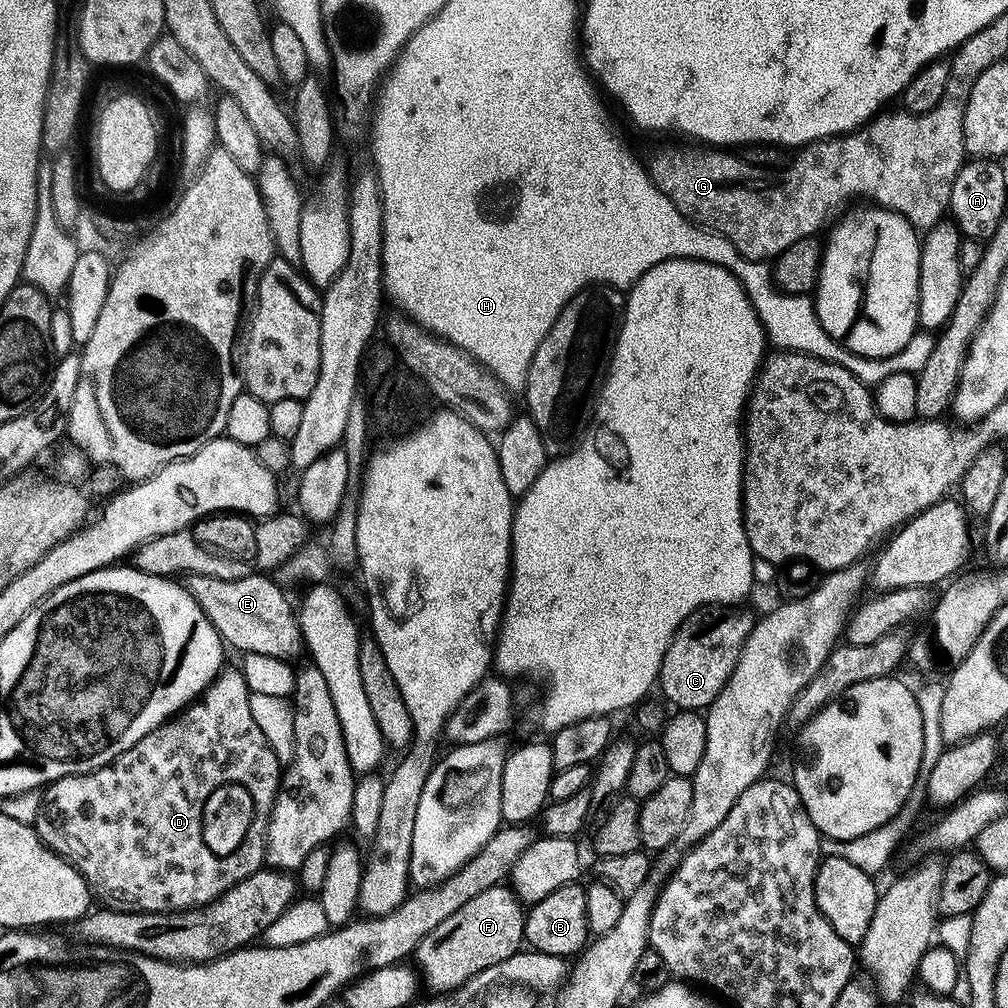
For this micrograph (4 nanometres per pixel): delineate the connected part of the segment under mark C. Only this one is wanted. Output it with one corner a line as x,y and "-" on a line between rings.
705,606
699,612
691,612
682,626
678,626
660,667
658,688
659,691
664,691
665,698
673,704
671,707
676,710
706,710
710,707
714,698
718,698
718,694
726,686
753,627
754,616
744,606

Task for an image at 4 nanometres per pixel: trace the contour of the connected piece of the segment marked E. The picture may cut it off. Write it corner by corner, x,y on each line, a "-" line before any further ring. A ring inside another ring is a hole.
253,572
246,577
230,581
208,575
188,575
182,583
187,592
198,602
200,609
210,618
211,624
218,630
221,639
231,649
234,647
242,654
256,653
290,662
304,650
299,617
283,590
269,578
271,578
269,575
262,572

